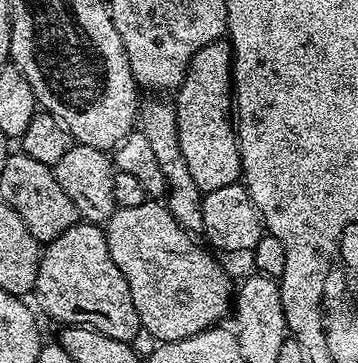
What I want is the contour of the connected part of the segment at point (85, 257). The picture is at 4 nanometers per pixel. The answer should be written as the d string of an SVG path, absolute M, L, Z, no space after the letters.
M77 222L58 238L47 241L38 266L34 297L40 303L39 311L57 320L57 325L93 328L110 338L132 342L142 332L138 310L134 310L134 298L130 298L130 286L122 278L122 270L110 258L104 234L105 229L99 224Z

